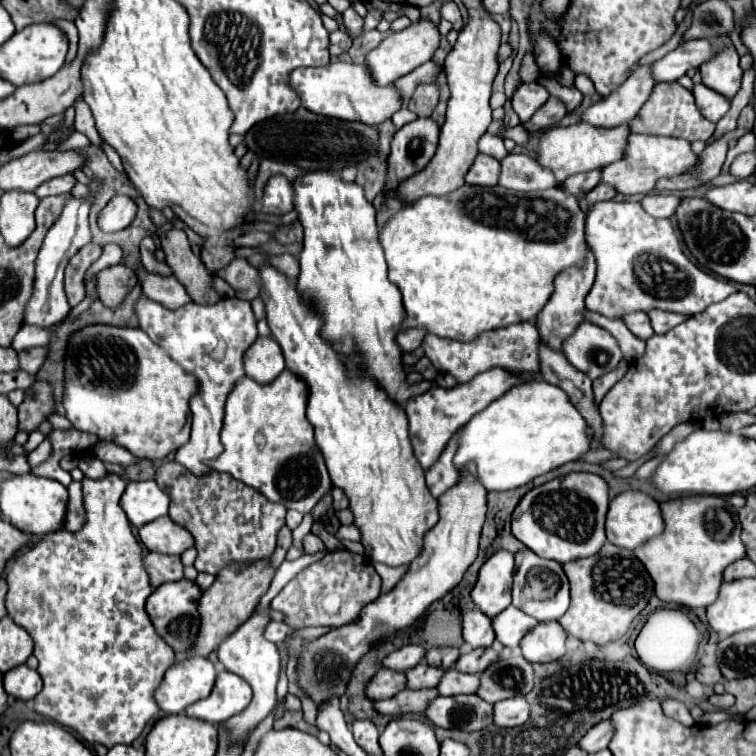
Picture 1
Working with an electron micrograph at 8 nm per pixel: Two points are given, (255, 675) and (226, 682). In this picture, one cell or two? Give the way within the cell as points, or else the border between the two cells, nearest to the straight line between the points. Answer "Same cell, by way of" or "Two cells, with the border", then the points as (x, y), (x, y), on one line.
Two cells, with the border (222, 669), (246, 680), (251, 685), (253, 691), (251, 703), (240, 714), (235, 714), (229, 721), (223, 723)

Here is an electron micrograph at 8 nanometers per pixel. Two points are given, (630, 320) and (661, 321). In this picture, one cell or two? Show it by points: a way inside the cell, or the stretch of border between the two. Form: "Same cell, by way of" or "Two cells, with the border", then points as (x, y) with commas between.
Two cells, with the border (646, 311), (647, 316), (649, 316), (649, 320), (651, 326), (653, 327), (654, 333)

